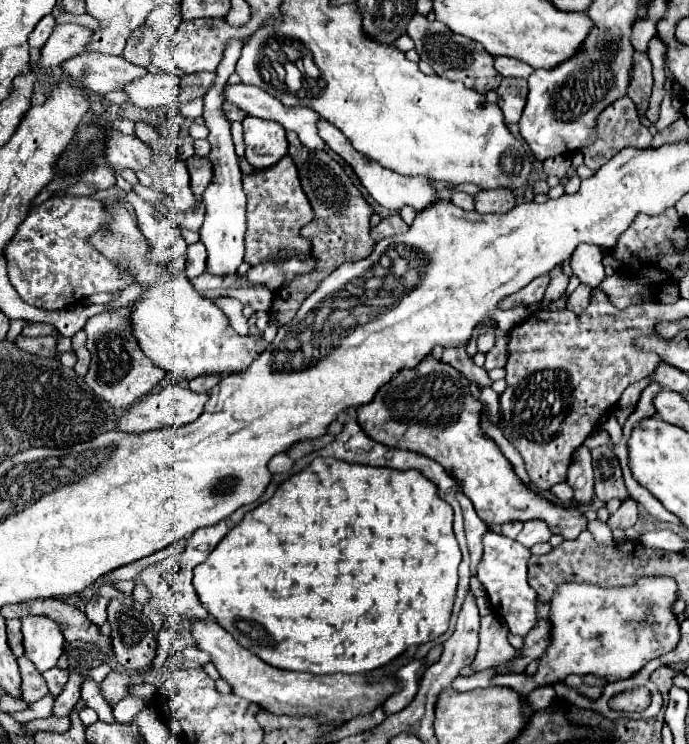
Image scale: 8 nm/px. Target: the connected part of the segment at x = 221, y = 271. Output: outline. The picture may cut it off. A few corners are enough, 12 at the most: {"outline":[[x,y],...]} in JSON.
{"outline":[[230,41],[204,95],[214,177],[204,191],[208,273],[244,261],[246,195],[222,91],[242,49]]}

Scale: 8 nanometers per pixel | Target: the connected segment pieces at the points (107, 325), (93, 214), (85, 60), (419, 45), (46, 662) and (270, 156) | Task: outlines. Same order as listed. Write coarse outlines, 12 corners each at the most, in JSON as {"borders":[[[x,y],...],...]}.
{"borders":[[[128,309],[84,325],[84,379],[114,409],[166,375],[126,329]],[[90,197],[34,207],[4,249],[30,305],[54,311],[128,287],[86,241],[110,215]],[[86,51],[62,63],[68,79],[98,95],[146,69]],[[414,15],[408,35],[436,75],[498,89],[494,57],[440,21]],[[22,619],[24,655],[44,673],[64,651],[58,623]],[[246,115],[246,159],[266,169],[288,153],[280,123]]]}

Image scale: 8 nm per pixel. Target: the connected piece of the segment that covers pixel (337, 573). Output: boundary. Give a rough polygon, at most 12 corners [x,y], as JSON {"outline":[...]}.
{"outline":[[330,457],[194,567],[272,667],[368,673],[448,629],[418,471]]}

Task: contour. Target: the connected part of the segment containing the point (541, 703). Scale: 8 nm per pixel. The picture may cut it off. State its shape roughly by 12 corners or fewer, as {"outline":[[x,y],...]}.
{"outline":[[544,685],[526,695],[534,709],[546,709],[554,699],[554,687]]}

